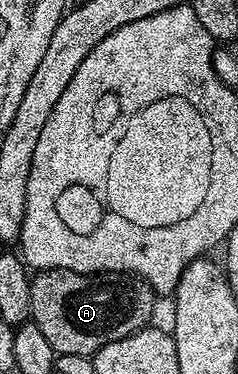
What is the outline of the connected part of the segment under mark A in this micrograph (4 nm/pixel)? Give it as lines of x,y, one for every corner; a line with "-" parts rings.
39,271
30,278
31,321
39,325
43,337
57,355
79,353
92,357
99,348
109,341
119,341
131,333
140,331
150,322
153,315
155,292
143,279
131,274
102,273
80,275
74,271

